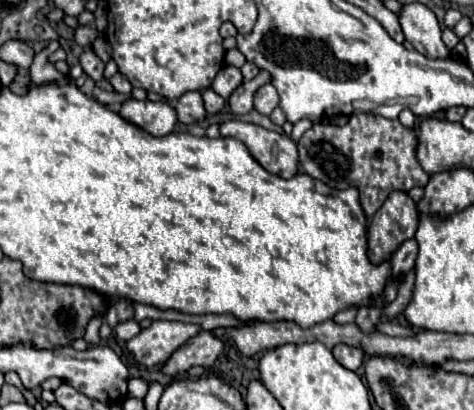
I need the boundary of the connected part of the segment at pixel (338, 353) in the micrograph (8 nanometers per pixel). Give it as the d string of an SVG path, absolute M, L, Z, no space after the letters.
M344 344L336 346L336 348L332 350L332 354L334 354L334 358L336 358L344 368L348 368L348 370L358 370L360 364L362 364L362 358L364 358L362 350L350 348L350 346L344 346Z

